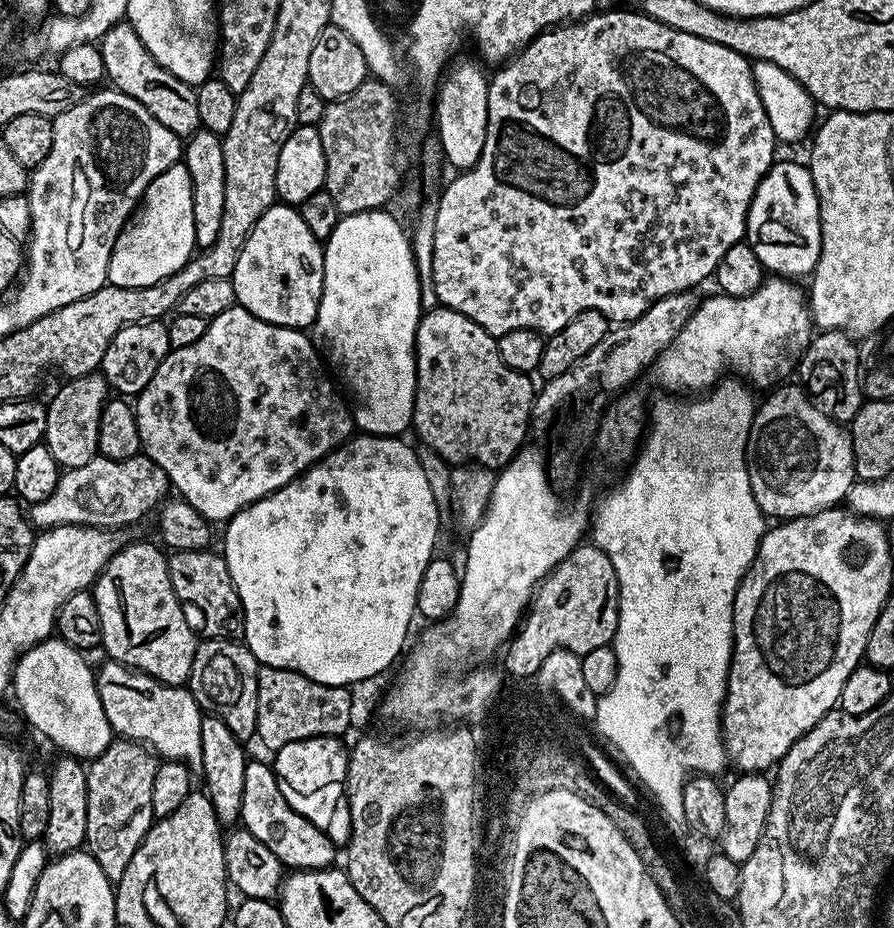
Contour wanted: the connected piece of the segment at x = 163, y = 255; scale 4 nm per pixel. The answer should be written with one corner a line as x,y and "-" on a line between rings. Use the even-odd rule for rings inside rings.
182,162
170,165
146,186
136,211
118,234
108,263
108,284
145,288
175,274
197,251
194,190
190,170

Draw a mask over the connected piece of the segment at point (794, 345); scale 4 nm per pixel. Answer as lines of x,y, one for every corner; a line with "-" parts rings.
772,274
745,296
715,294
705,300
703,297
694,314
690,314
686,326
678,330
678,338
674,338
656,360
654,373
657,382
672,394
683,393
680,392
683,388
692,392
688,394
700,394
711,389
728,373
763,390
779,385
783,376
792,376
814,337
805,289
796,284
799,283

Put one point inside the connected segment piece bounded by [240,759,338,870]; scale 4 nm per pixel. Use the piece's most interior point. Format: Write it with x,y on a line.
295,841

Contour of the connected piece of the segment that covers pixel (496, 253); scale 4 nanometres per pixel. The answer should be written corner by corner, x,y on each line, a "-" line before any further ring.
600,10
595,14
584,17
583,20
565,22
547,32
535,36
532,41
517,52
511,60
491,73
488,82
488,121
486,122
486,146
482,146
482,154
472,168
465,168
455,173
456,177
444,188
440,201
435,201
436,221
434,222
434,238
432,252
432,274
434,290
437,292
439,303
445,308
454,310
482,326
490,335
497,338
505,336
519,328
529,328
541,334
551,334
562,330
570,318
582,314
586,310
598,310
609,322
627,322
638,318
656,300
664,296
673,296
679,292
695,289
704,279
711,277
716,267
723,260
723,255
736,243
745,239
748,231
748,211
750,202
758,190
758,182
768,173
774,163
772,155
776,152
778,141
770,126
770,118
766,118
766,110
762,106
762,98
756,89
756,79
752,76
752,64
748,57
730,50
726,46
718,46
718,42
710,42
706,38
698,38
694,34
682,34
682,30
674,30
654,18
644,15
643,11
612,12

